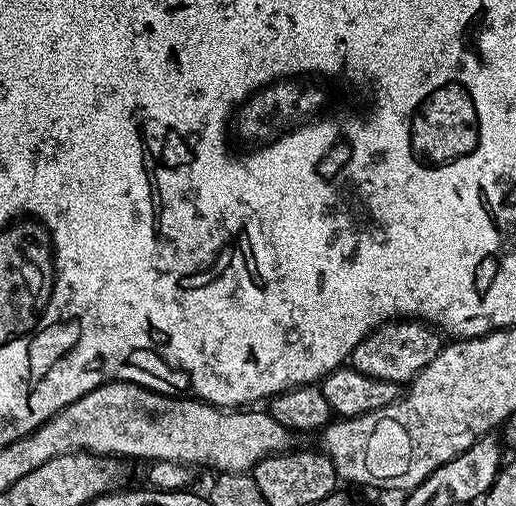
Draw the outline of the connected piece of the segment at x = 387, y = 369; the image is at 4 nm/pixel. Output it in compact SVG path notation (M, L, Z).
M396 320L386 322L373 331L357 348L353 348L349 359L350 369L361 372L377 380L393 380L400 384L410 384L416 376L443 350L445 338L434 326L418 320Z

